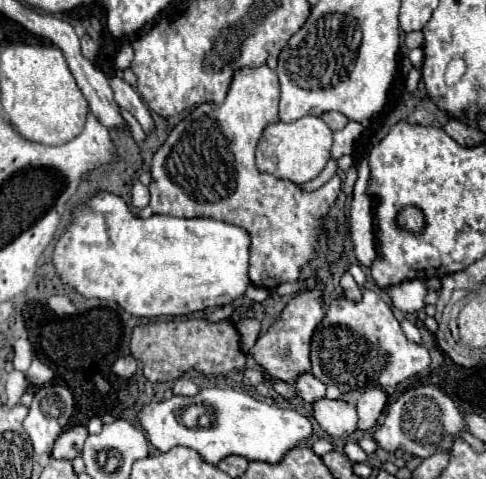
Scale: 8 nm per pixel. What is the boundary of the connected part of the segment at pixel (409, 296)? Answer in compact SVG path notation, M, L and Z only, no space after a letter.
M409 279L409 281L403 281L395 287L389 287L387 289L389 297L391 297L391 303L395 309L403 311L403 313L417 313L425 307L423 299L427 295L427 287L421 279Z

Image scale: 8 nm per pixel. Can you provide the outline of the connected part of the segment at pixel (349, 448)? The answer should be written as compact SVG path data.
M345 443L345 455L353 461L353 463L361 463L361 461L365 461L367 459L367 455L365 455L365 451L357 445L357 443Z

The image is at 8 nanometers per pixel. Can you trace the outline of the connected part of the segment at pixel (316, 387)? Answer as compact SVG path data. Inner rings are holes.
M311 373L301 375L295 387L299 395L303 393L303 401L309 405L315 405L315 399L325 399L325 385L319 379L315 379Z

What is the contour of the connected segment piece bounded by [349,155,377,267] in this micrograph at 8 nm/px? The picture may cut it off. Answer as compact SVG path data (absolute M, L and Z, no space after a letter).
M363 155L359 167L359 179L353 189L353 201L349 207L349 223L351 223L351 241L355 257L361 265L371 267L375 263L375 243L373 243L373 219L371 219L371 199L367 195L367 183L369 183L369 167L367 167L367 155Z

